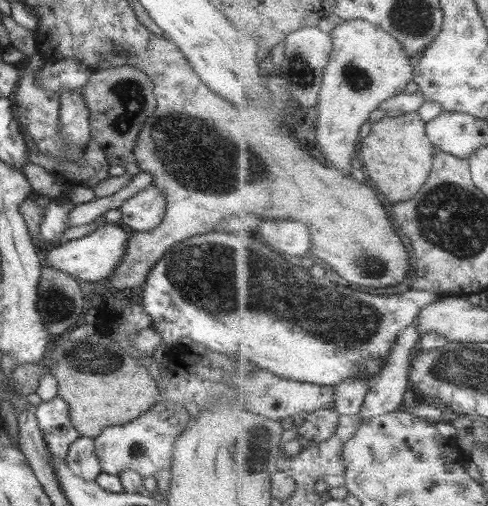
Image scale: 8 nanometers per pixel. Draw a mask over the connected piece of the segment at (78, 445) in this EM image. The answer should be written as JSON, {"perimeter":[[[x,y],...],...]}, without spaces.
{"perimeter":[[[77,436],[69,444],[64,460],[69,469],[84,480],[94,480],[100,472],[100,465],[94,454],[94,438]]]}

